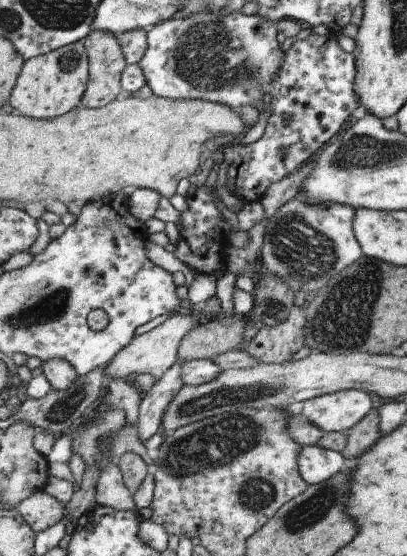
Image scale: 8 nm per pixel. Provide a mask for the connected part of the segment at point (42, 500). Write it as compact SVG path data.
M47 491L32 494L21 503L21 513L35 532L46 531L64 517L64 504Z

